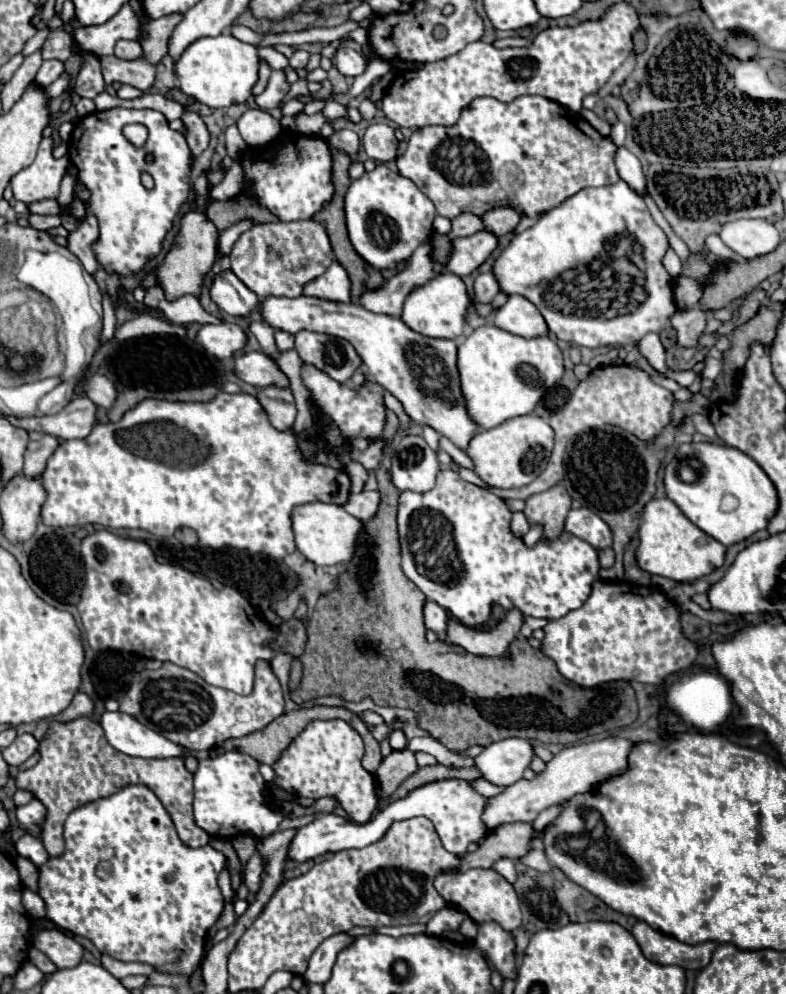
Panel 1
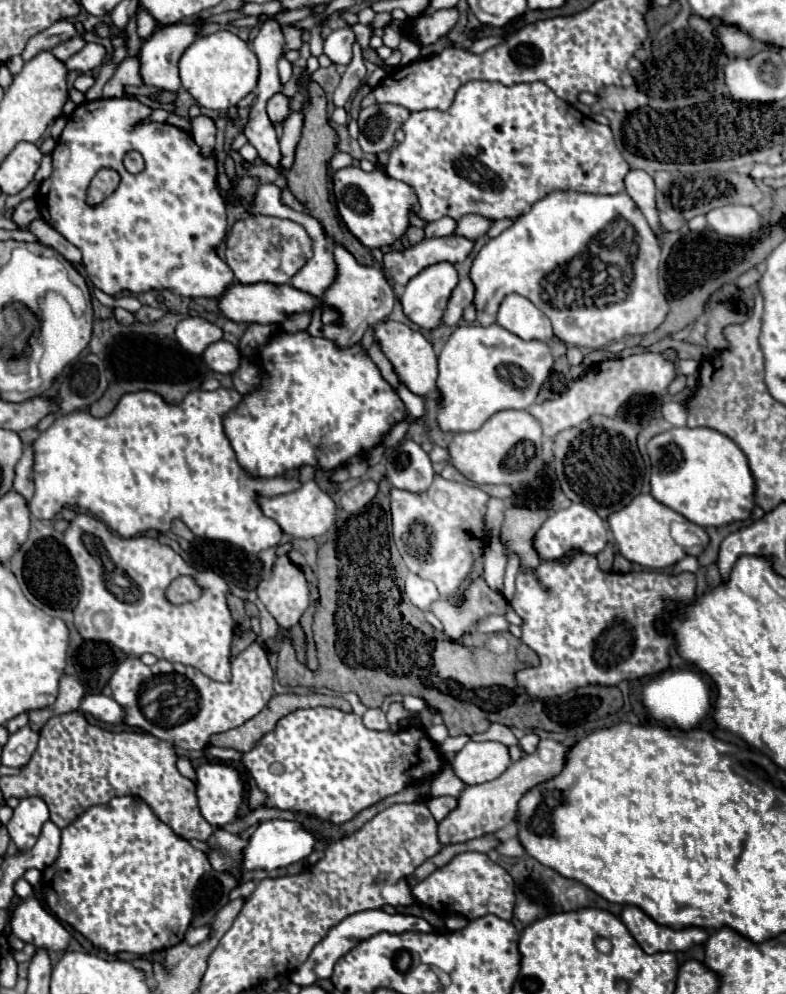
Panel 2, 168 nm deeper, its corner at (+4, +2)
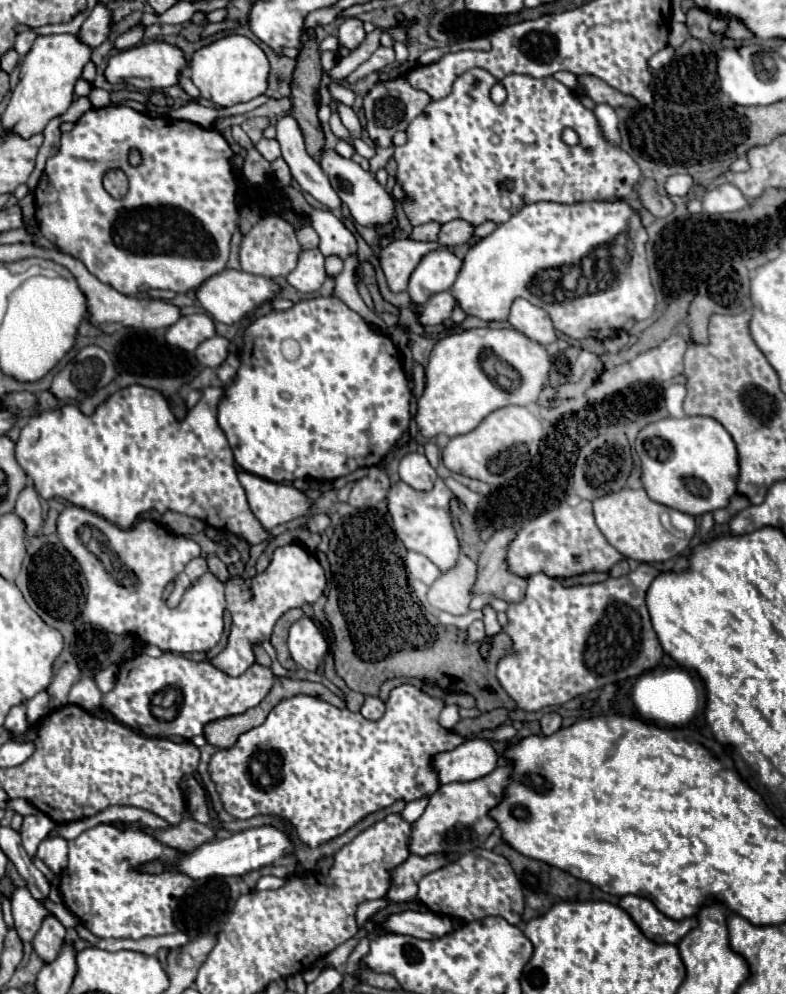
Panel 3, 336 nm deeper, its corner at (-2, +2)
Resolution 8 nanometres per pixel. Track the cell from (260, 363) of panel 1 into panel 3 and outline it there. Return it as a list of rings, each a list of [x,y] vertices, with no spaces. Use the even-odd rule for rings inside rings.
[[[215,335],[215,337],[211,337],[211,339],[205,339],[205,341],[197,347],[195,357],[197,357],[197,361],[199,361],[201,365],[215,369],[215,367],[219,367],[219,365],[225,361],[227,349],[229,349],[229,341],[227,341],[225,337],[221,337],[221,335]]]

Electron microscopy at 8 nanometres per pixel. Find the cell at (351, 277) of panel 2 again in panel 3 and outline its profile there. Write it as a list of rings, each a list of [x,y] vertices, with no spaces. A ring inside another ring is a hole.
[[[311,209],[309,219],[311,219],[313,229],[321,237],[319,249],[325,257],[327,255],[339,255],[341,259],[345,259],[345,257],[349,257],[351,253],[357,251],[353,233],[331,211]]]

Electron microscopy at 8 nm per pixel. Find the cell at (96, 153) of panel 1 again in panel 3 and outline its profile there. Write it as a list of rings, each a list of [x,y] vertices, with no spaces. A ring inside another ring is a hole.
[[[103,107],[103,109],[89,109],[71,131],[61,135],[61,149],[57,155],[49,157],[43,169],[43,175],[37,183],[35,189],[35,219],[37,225],[41,229],[41,233],[55,243],[61,251],[81,259],[85,263],[85,267],[101,281],[111,285],[113,289],[117,289],[123,295],[137,295],[143,293],[147,289],[171,289],[175,293],[181,291],[191,291],[195,287],[199,287],[205,279],[209,279],[211,275],[221,273],[227,267],[227,257],[229,257],[229,243],[231,243],[231,235],[237,229],[237,207],[235,207],[235,191],[237,191],[237,181],[235,175],[231,171],[229,159],[233,157],[233,151],[229,147],[229,143],[223,139],[223,135],[215,129],[203,129],[197,127],[195,123],[189,121],[177,121],[171,117],[147,117],[139,111],[133,111],[131,107]],[[137,149],[141,153],[141,163],[139,165],[131,165],[129,163],[129,151]],[[111,169],[121,169],[127,179],[129,179],[129,191],[123,199],[113,199],[105,189],[103,189],[103,177],[107,171]]]

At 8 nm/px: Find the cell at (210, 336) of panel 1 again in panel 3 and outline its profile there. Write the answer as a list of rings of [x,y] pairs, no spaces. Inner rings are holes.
[[[187,315],[171,325],[165,333],[169,345],[183,351],[195,351],[199,343],[215,335],[215,325],[207,315]]]

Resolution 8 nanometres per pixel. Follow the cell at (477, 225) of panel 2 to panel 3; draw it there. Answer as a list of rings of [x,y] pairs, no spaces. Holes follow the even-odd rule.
[[[455,219],[455,221],[441,225],[437,241],[443,247],[455,247],[455,245],[467,243],[471,237],[473,237],[473,227],[469,223],[465,223],[463,219]]]

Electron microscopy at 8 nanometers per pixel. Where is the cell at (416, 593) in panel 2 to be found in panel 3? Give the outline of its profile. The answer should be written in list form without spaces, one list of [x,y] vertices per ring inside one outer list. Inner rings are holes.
[[[409,551],[407,553],[405,567],[411,573],[411,577],[421,579],[425,585],[431,585],[439,577],[439,573],[441,573],[437,565],[433,565],[429,559],[425,559],[425,555],[421,555],[417,551]]]

